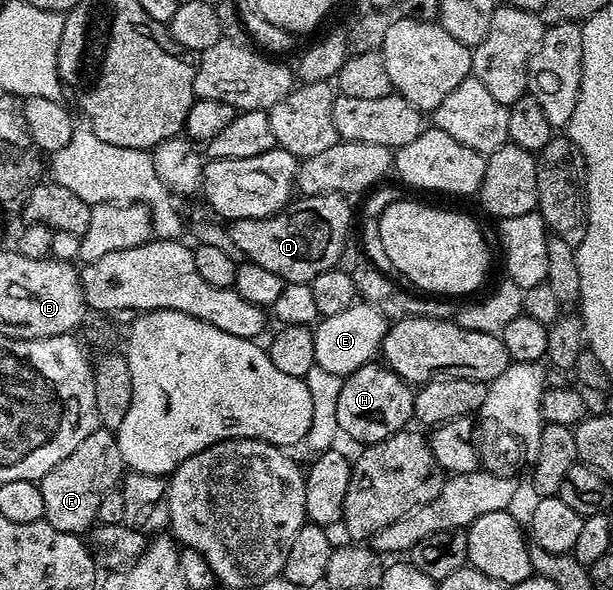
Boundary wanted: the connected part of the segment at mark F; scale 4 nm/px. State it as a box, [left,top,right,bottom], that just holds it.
[38,428,125,535]

